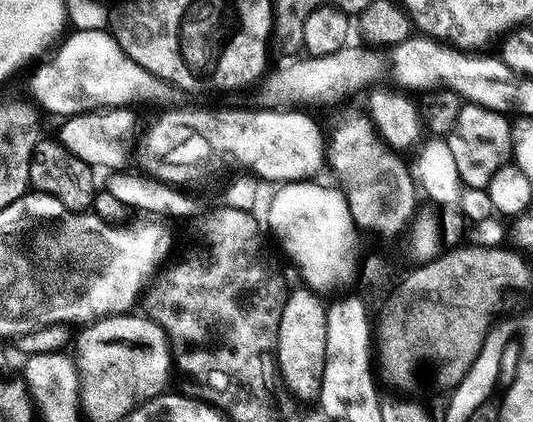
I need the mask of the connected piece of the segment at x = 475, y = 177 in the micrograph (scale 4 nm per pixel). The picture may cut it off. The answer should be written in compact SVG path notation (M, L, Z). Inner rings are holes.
M469 103L461 104L458 123L446 140L464 187L469 190L487 190L495 172L513 160L511 129L512 121L505 114L478 108Z

